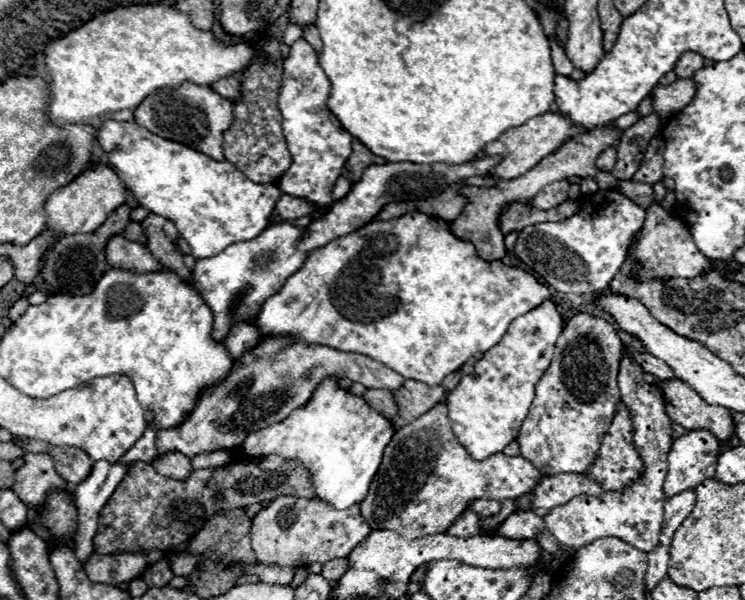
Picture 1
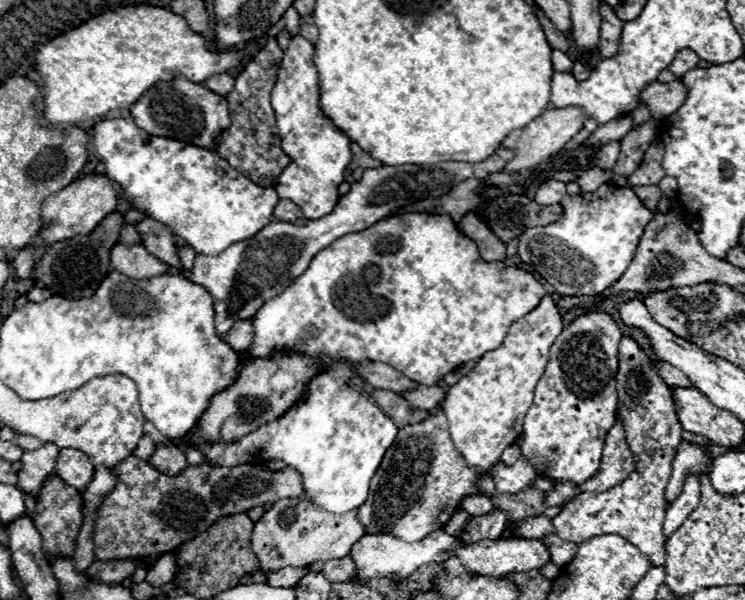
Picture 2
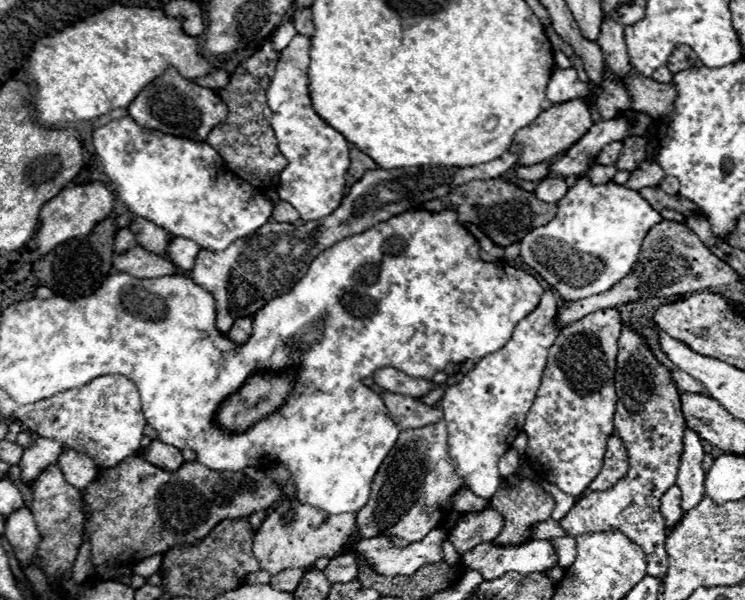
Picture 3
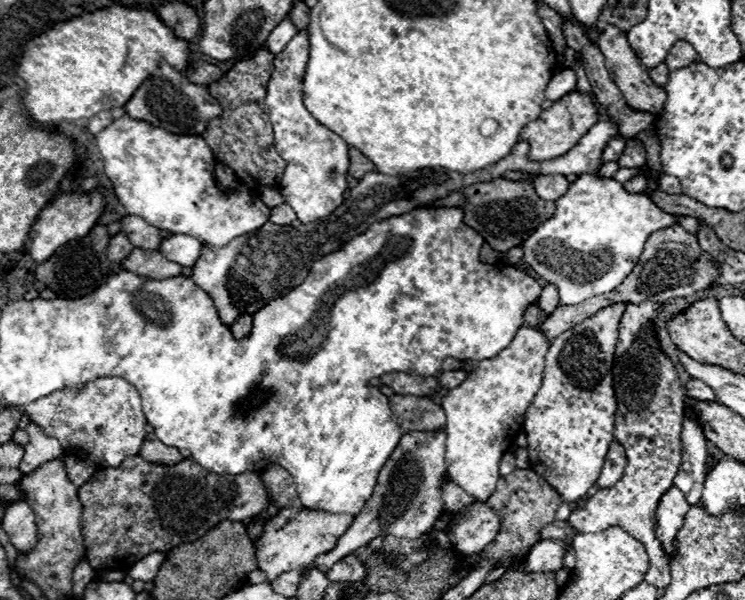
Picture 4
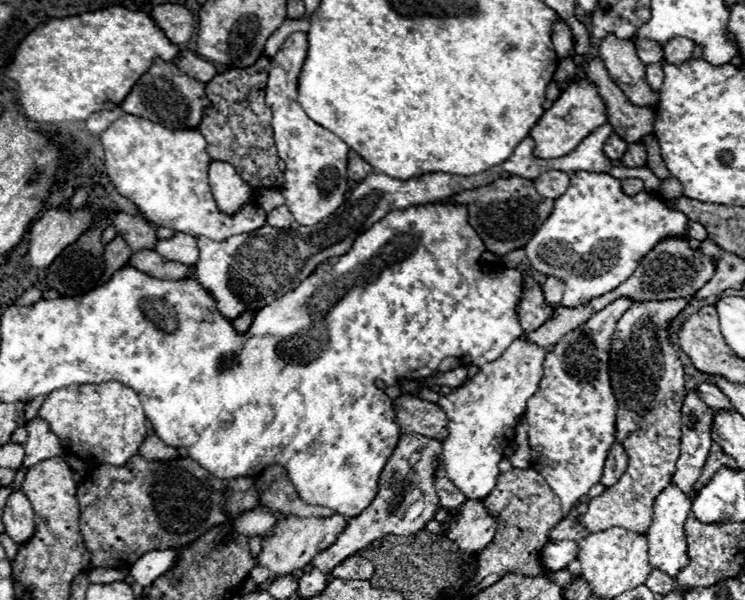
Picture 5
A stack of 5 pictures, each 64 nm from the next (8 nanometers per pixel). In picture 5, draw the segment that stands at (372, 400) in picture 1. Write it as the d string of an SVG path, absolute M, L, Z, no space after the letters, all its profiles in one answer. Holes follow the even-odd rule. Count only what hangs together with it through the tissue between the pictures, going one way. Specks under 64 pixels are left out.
M398 396L392 402L402 434L424 434L440 440L448 436L448 420L438 404L416 396Z

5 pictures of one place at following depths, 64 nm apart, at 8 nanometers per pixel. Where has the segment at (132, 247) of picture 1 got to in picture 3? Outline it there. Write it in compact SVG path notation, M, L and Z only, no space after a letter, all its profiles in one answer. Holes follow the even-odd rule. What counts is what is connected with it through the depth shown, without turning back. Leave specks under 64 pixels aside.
M136 246L122 254L114 254L112 266L118 272L126 272L134 278L160 278L176 272L176 266L170 260L150 254L142 246Z

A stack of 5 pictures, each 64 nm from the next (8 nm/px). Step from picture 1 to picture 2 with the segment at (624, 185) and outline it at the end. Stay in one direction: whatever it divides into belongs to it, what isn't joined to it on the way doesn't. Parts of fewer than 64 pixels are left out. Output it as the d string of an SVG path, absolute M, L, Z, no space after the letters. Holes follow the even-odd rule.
M626 184L626 188L634 190L634 194L640 198L640 202L648 208L648 210L656 210L656 204L660 200L660 188L658 186L630 186Z

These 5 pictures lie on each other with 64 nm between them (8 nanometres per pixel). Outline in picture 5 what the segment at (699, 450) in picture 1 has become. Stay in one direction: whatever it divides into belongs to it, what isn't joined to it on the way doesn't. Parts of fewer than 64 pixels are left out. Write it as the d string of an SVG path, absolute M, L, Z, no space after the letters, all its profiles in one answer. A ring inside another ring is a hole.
M670 484L666 490L662 490L662 494L658 494L658 500L654 502L654 516L652 516L652 524L648 530L648 538L650 538L648 540L650 542L650 558L648 560L650 560L652 568L664 570L672 578L688 562L686 540L684 540L684 522L686 522L690 508L692 508L692 502L674 484Z

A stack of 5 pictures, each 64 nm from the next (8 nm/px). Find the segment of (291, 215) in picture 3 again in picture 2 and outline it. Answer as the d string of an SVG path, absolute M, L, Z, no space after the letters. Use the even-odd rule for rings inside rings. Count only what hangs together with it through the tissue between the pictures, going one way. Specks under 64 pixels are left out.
M280 200L280 202L276 204L274 216L276 216L278 220L282 220L282 222L292 222L292 220L296 220L296 218L302 218L304 214L302 214L302 210L300 210L294 202L290 202L290 200Z

